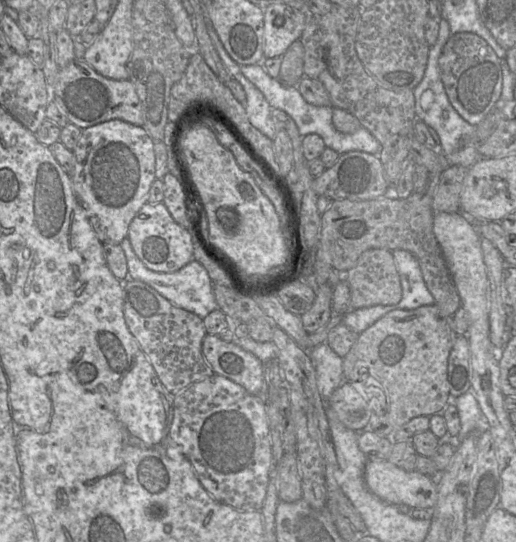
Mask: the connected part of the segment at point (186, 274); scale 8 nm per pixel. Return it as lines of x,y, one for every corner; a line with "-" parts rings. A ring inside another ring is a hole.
125,238
120,245
127,260
128,279
148,284
173,305
194,313
200,318
204,318
212,311
219,309
213,293
213,282
204,266
195,259
192,259
184,267
172,273
155,272
141,262
134,252
129,238

